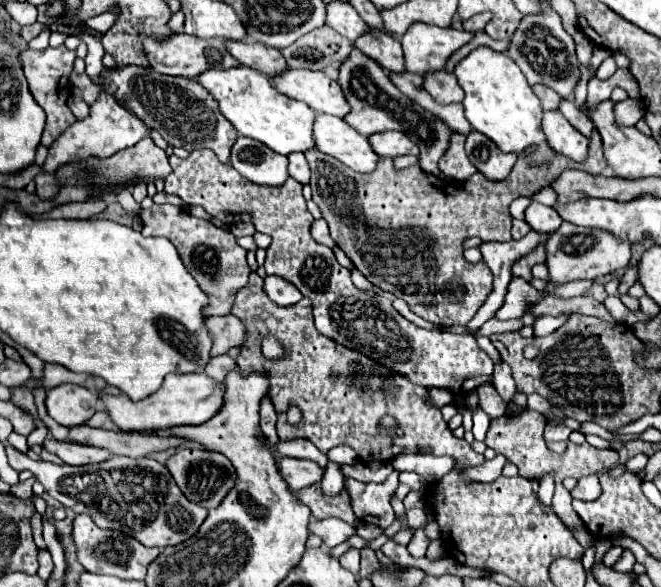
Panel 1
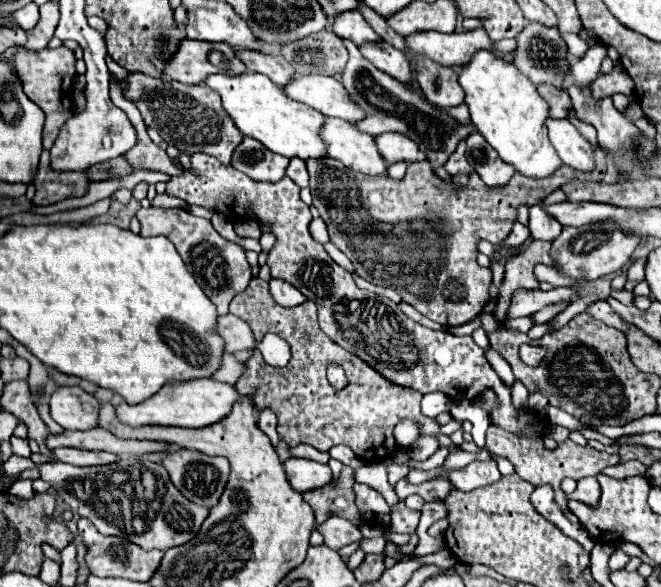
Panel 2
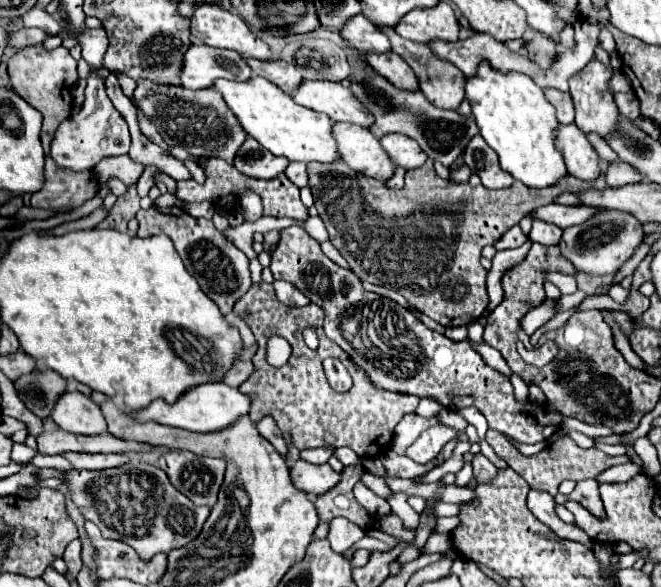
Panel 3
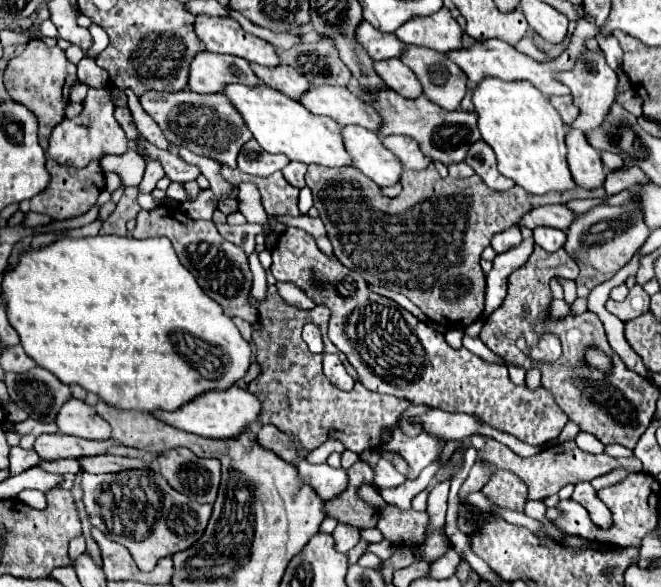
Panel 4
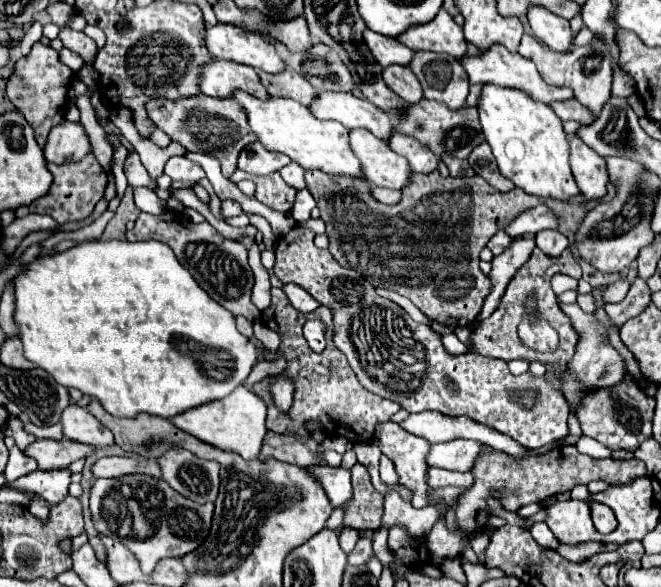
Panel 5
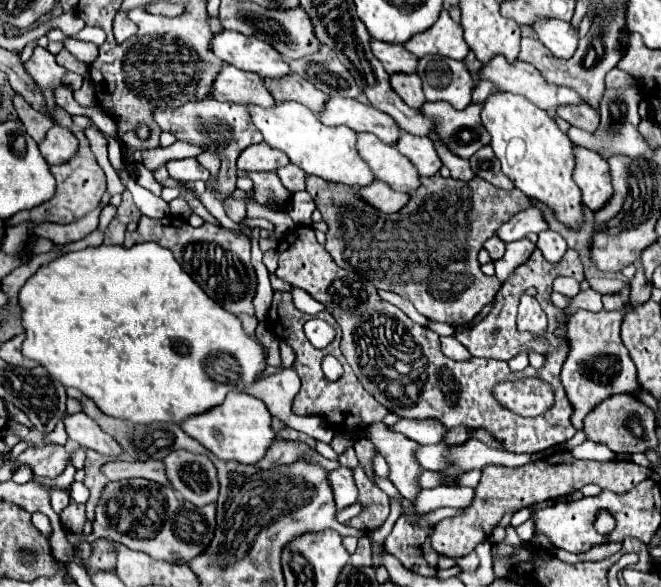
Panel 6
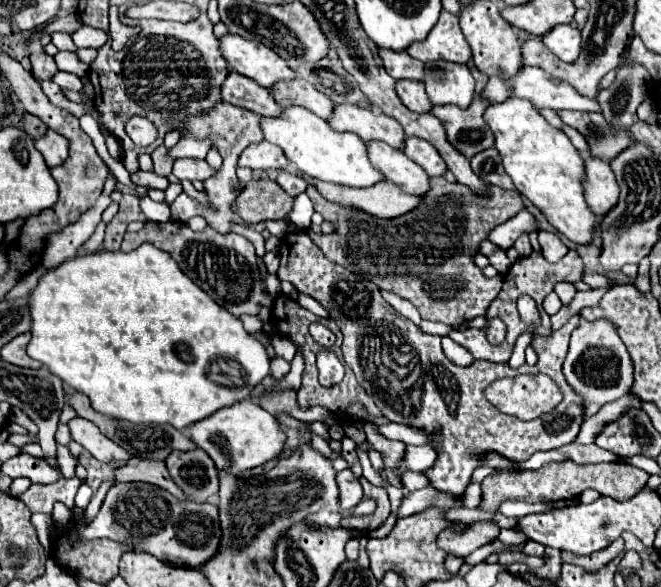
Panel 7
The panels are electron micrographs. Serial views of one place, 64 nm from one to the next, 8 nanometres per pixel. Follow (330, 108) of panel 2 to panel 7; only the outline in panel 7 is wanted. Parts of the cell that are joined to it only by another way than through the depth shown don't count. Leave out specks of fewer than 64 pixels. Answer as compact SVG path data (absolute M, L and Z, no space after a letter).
M342 104L342 106L334 106L334 116L328 122L334 130L354 132L364 142L382 140L392 148L398 148L398 150L404 148L406 134L400 122L378 110L366 110L354 104Z

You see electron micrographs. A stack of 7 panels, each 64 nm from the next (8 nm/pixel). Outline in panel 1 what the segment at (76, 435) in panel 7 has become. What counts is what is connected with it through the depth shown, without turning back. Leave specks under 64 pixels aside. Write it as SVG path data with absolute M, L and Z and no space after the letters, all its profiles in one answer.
M60 384L48 390L46 396L46 408L50 418L66 428L86 424L98 410L98 404L100 398L96 392L90 392L88 388L76 384Z

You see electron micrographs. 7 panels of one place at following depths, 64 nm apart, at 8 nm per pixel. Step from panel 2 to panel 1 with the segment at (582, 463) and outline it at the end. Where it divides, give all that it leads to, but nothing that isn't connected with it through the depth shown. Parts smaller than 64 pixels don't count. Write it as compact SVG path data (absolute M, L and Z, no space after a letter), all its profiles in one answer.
M524 410L522 414L512 416L510 420L506 416L502 416L498 420L492 420L484 442L486 442L488 448L496 450L498 454L506 456L512 464L516 464L518 474L522 478L542 480L544 474L554 474L554 482L556 482L558 490L560 490L560 484L566 476L572 476L572 478L578 480L578 478L588 476L588 474L598 474L602 470L610 470L612 466L618 464L618 452L616 450L596 450L588 442L584 442L580 446L576 446L574 442L568 442L566 450L562 454L550 452L543 439L543 425L546 424L547 421L544 416L532 410Z

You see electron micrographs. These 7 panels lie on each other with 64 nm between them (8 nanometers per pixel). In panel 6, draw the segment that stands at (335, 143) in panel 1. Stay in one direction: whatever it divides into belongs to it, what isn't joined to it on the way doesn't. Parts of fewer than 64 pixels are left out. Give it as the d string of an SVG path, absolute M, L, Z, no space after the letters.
M358 134L358 152L372 168L376 180L388 182L398 192L414 192L420 188L420 174L396 146L388 146L372 134Z

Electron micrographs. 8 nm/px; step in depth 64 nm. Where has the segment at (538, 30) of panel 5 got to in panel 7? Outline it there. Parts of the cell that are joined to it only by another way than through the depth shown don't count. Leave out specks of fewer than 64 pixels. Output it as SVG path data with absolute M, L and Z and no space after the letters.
M568 24L552 28L542 42L564 62L574 62L580 56L580 30Z

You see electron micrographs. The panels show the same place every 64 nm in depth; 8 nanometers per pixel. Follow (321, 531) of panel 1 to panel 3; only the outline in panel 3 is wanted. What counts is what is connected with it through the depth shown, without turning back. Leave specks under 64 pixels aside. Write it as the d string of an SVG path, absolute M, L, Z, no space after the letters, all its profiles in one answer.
M332 520L330 522L330 534L328 534L328 540L330 540L330 546L334 552L346 552L348 548L352 548L360 538L364 538L364 530L362 528L356 528L356 524L348 522L348 520Z

